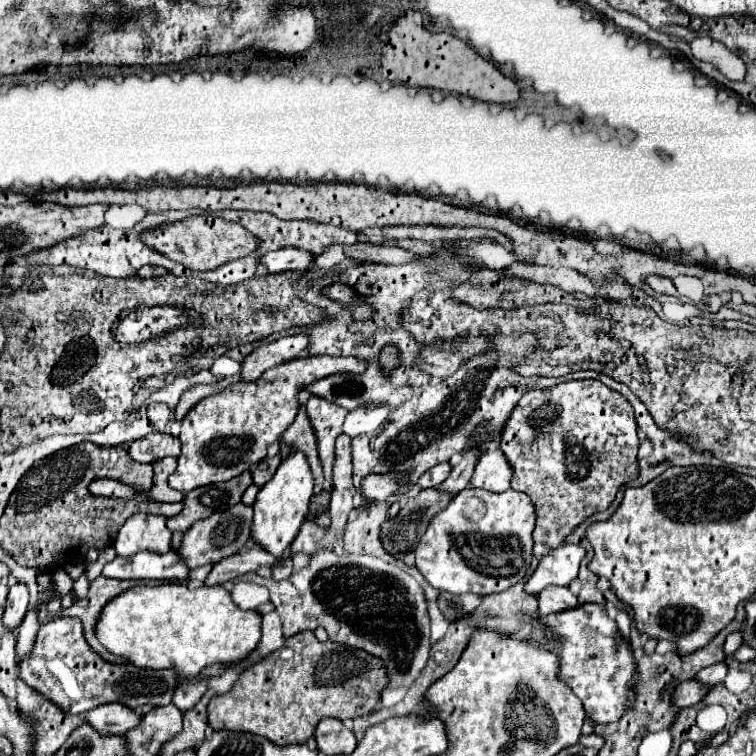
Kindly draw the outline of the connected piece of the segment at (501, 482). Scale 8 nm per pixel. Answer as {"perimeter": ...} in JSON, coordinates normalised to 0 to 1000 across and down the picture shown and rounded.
{"perimeter":[[[655,594],[642,599],[634,607],[623,639],[626,644],[642,647],[642,649],[665,652],[676,647],[676,631],[679,631],[679,620],[673,620],[673,610],[668,610],[668,602],[663,599],[663,594]]]}

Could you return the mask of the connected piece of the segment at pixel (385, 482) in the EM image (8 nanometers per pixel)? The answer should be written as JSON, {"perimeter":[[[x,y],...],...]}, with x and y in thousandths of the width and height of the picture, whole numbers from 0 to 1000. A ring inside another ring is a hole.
{"perimeter":[[[501,626],[480,631],[478,657],[488,657],[488,663],[509,663],[509,657],[515,657],[515,652],[520,655],[522,649],[525,649],[525,636],[520,636],[515,626],[509,626],[509,631],[504,631]]]}

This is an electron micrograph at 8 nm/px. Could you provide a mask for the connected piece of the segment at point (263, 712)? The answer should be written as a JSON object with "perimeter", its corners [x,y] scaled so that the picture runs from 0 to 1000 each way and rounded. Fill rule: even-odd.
{"perimeter":[[[414,835],[382,843],[374,858],[385,866],[374,872],[369,861],[361,861],[356,869],[324,885],[306,914],[279,925],[274,935],[279,964],[327,967],[366,985],[403,983],[414,975],[427,948],[456,954],[493,943],[504,927],[504,914],[515,903],[501,869],[440,848],[425,851]]]}

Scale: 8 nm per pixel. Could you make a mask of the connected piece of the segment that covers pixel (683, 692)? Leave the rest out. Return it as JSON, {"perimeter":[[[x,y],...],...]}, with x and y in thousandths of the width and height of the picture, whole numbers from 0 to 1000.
{"perimeter":[[[906,901],[901,906],[896,906],[893,919],[890,919],[890,930],[896,935],[914,935],[922,933],[935,917],[938,917],[940,906],[930,906],[927,901]]]}

